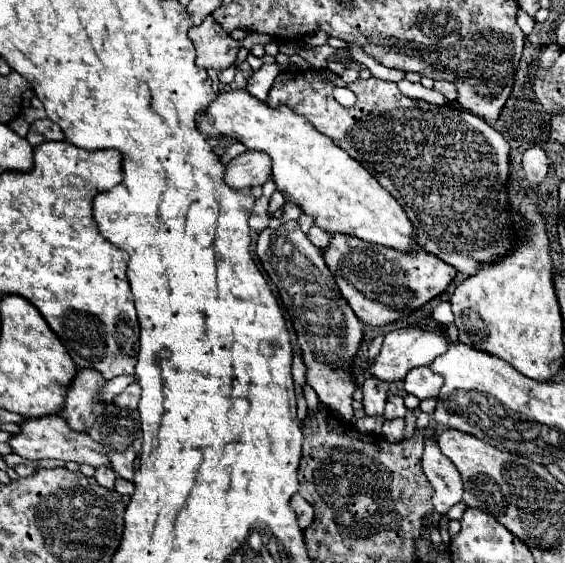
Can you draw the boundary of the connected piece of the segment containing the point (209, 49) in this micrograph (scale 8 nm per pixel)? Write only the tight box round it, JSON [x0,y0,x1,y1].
[188,16,274,72]

